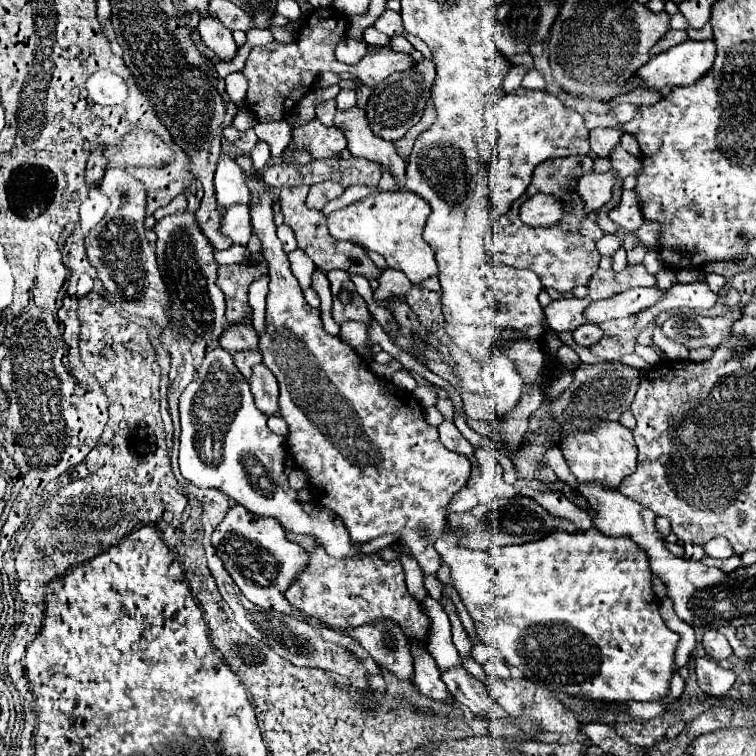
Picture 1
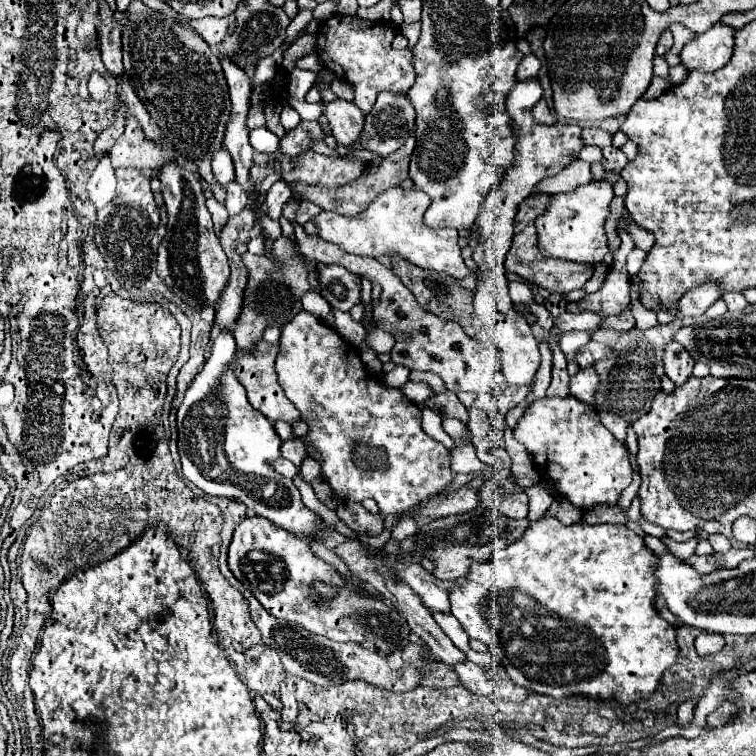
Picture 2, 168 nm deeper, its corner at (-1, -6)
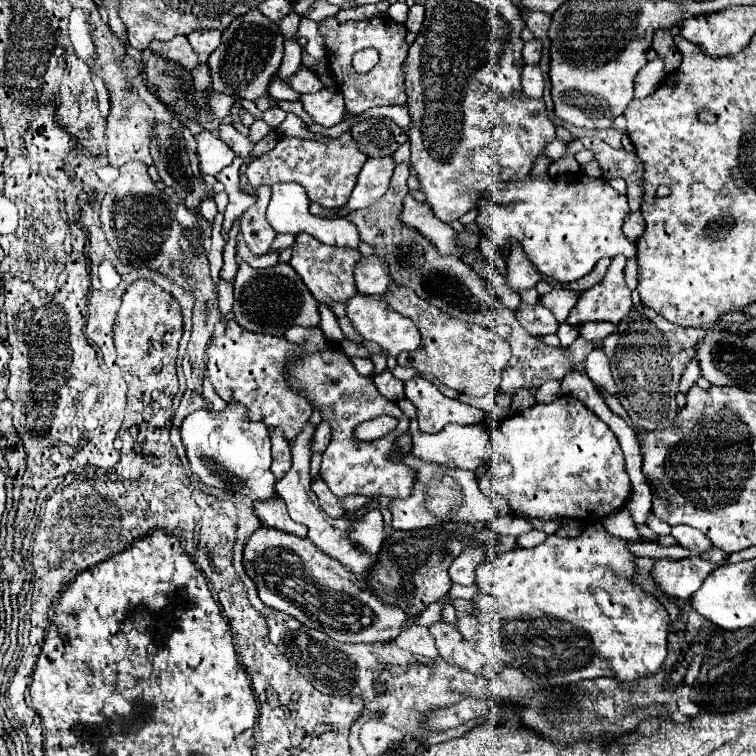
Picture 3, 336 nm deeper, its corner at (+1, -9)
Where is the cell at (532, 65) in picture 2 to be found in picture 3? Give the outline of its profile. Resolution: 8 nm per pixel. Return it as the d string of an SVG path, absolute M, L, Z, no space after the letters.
M537 38L529 40L525 44L525 48L523 48L523 60L525 60L525 64L537 64L541 60L541 50L543 50L541 40L537 40Z

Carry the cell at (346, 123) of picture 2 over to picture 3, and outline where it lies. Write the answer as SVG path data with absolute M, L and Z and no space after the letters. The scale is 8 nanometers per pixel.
M321 88L313 94L303 94L299 98L303 104L303 110L313 118L313 122L323 126L335 126L343 120L345 104L341 92L337 88Z

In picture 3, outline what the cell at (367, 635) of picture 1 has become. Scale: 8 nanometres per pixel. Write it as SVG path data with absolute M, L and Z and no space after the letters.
M261 526L249 538L249 544L245 546L245 570L253 578L253 582L257 584L259 598L263 600L263 604L267 604L275 610L281 610L281 612L301 620L301 624L305 624L309 628L317 628L339 642L369 642L371 644L371 642L395 640L401 634L401 630L405 630L411 624L423 624L423 626L433 624L435 622L433 618L441 618L443 603L453 602L452 598L442 599L431 604L415 620L409 620L401 610L389 608L387 604L381 604L381 600L377 600L377 596L373 596L367 590L363 580L353 576L353 572L349 572L341 562L333 560L331 556L325 556L325 552L321 552L315 544L311 544L309 538L299 538L299 536L269 528L269 526Z

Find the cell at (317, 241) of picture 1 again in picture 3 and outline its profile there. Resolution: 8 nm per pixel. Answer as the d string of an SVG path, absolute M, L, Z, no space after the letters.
M393 286L391 292L385 292L383 296L385 300L389 300L389 308L413 320L413 324L417 326L423 338L417 350L403 352L397 358L399 366L415 368L421 374L433 374L447 388L465 392L469 396L485 396L499 390L501 372L511 358L511 348L505 338L501 338L497 332L489 330L487 326L455 320L453 316L441 312L437 306L425 302L405 286Z

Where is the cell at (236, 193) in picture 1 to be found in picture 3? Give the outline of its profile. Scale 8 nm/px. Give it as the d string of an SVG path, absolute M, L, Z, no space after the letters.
M207 130L195 134L195 142L197 142L199 166L203 174L217 174L225 166L229 166L235 158L235 152Z

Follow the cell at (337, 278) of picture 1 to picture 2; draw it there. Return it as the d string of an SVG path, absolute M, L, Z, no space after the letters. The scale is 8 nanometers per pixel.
M316 263L319 281L323 281L321 294L333 309L351 311L359 303L361 279L339 265Z

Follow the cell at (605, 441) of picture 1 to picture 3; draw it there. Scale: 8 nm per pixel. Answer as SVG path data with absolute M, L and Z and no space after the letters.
M559 396L549 404L535 404L523 412L507 416L501 426L491 434L493 456L489 458L489 468L499 462L509 462L513 466L511 478L493 478L493 492L507 500L517 518L533 520L559 520L573 518L579 522L597 522L609 512L625 506L631 494L631 480L625 470L623 450L619 446L613 430L599 420L581 400L573 396Z

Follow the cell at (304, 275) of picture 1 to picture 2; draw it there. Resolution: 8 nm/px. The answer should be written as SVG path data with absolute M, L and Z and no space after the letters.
M305 293L303 295L303 309L317 315L327 325L331 325L331 307L319 293Z

